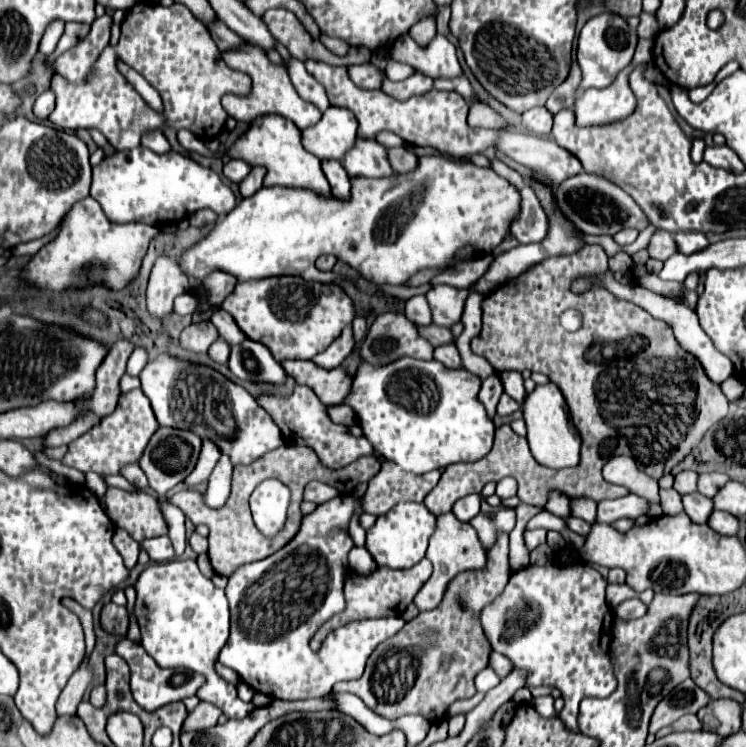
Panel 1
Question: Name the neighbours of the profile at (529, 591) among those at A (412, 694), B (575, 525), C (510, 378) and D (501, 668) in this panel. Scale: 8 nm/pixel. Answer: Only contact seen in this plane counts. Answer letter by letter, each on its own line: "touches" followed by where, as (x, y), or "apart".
A: touches (486, 605)
B: apart
C: apart
D: touches (506, 656)

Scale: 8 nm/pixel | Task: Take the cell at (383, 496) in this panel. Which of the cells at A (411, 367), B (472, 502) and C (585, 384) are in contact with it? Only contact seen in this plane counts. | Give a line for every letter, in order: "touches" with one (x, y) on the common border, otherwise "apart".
A: touches (409, 471)
B: apart
C: touches (433, 488)

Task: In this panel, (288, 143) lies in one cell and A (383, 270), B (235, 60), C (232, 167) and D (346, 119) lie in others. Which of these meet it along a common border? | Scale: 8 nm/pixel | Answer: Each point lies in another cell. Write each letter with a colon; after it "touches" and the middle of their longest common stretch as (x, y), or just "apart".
A: touches (298, 188)
B: touches (279, 115)
C: touches (243, 161)
D: touches (307, 149)

